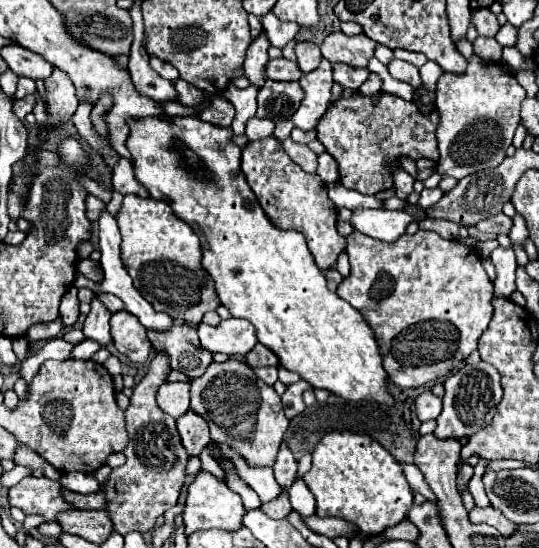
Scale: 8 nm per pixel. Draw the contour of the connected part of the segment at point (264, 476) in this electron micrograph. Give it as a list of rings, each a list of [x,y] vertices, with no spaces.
[[[221,444],[221,454],[227,456],[235,468],[239,470],[239,476],[259,494],[261,502],[271,502],[281,494],[281,488],[273,476],[273,468],[247,468],[245,460],[241,456],[235,456],[227,446]]]

